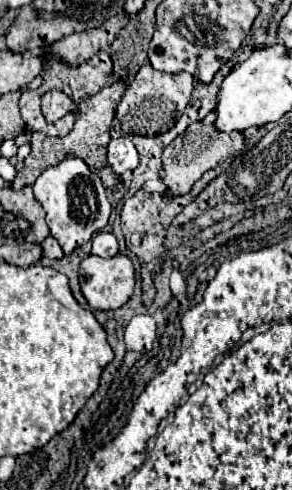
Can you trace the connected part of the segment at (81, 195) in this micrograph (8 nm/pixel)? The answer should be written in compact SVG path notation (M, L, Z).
M66 156L58 166L44 170L32 184L36 200L46 212L46 224L50 234L60 242L64 254L72 254L78 246L86 244L94 232L100 232L110 218L110 202L106 198L106 188L98 174L94 174L82 158Z

